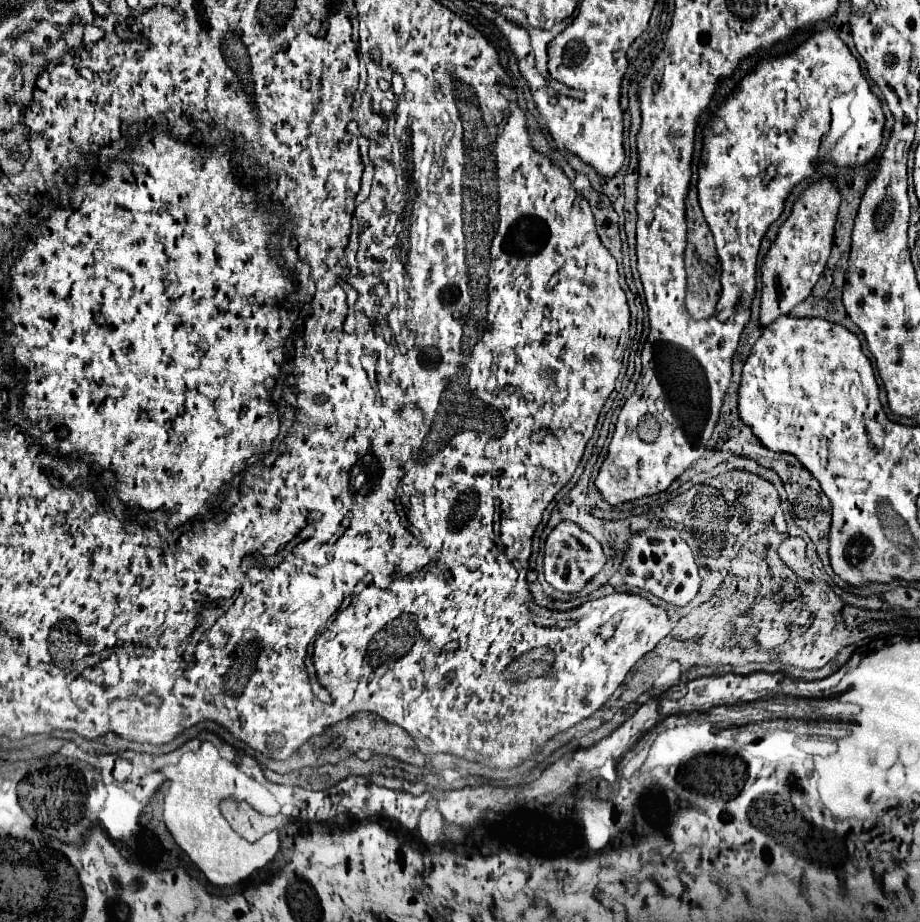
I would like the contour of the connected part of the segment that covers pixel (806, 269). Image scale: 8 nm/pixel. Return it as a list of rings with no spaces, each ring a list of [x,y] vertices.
[[[829,181],[815,183],[805,189],[805,193],[795,201],[791,217],[779,229],[761,271],[763,295],[761,295],[761,325],[773,323],[777,317],[787,315],[797,303],[811,295],[813,285],[825,269],[827,257],[833,243],[833,227],[839,209],[837,187]]]

